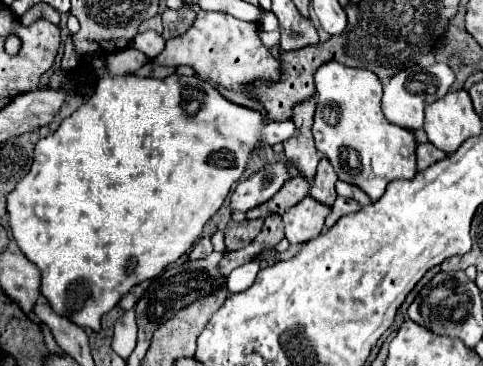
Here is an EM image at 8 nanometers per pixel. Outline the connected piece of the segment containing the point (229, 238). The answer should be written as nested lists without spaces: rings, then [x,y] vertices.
[[[256,219],[256,221],[242,221],[242,223],[236,223],[236,221],[230,221],[224,229],[226,233],[226,249],[228,251],[236,251],[236,249],[242,249],[246,245],[250,245],[250,241],[262,231],[262,219]]]

